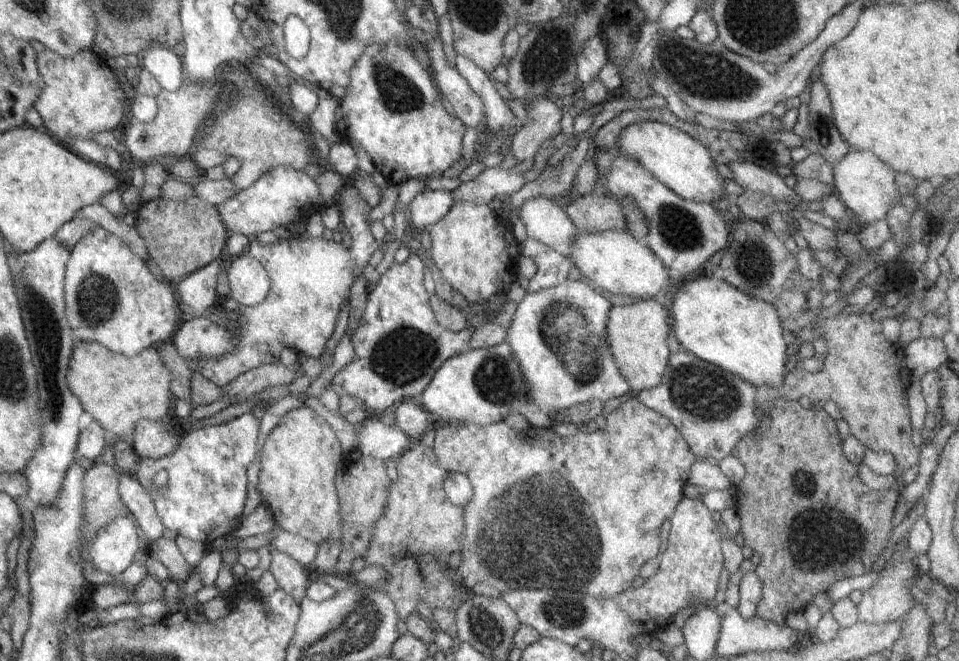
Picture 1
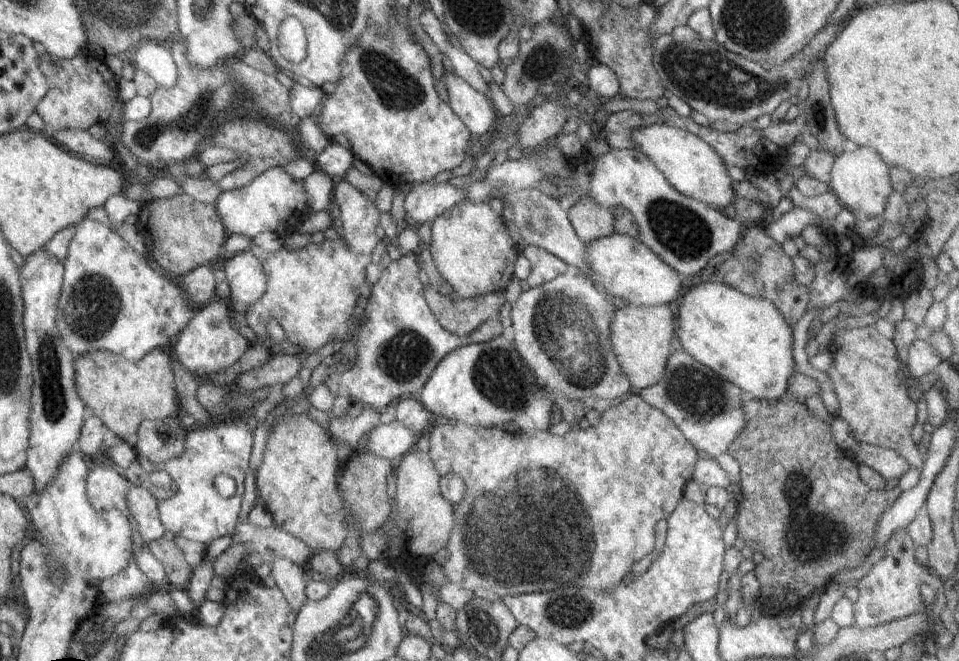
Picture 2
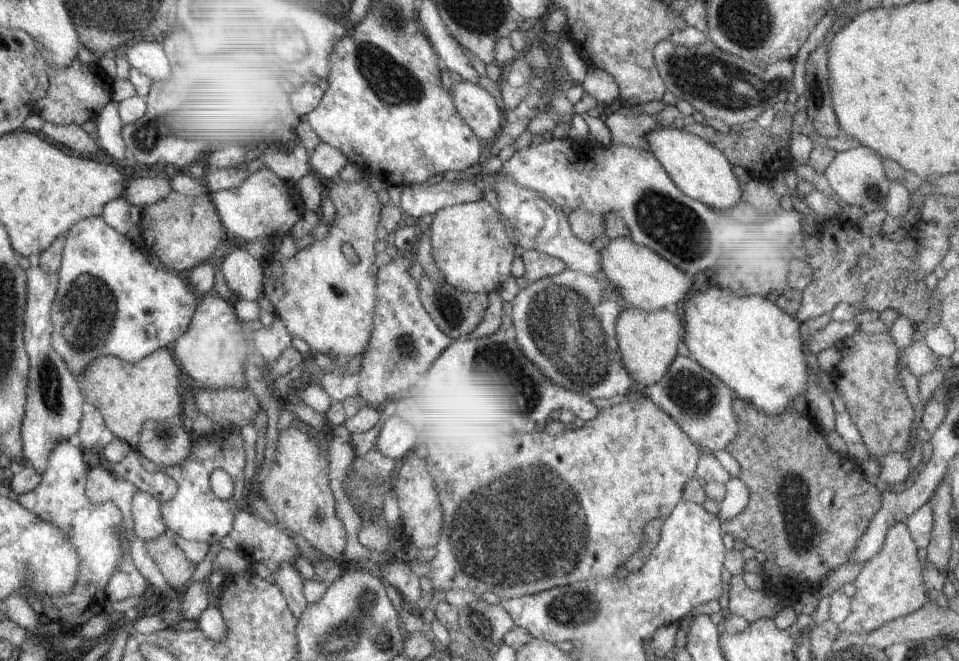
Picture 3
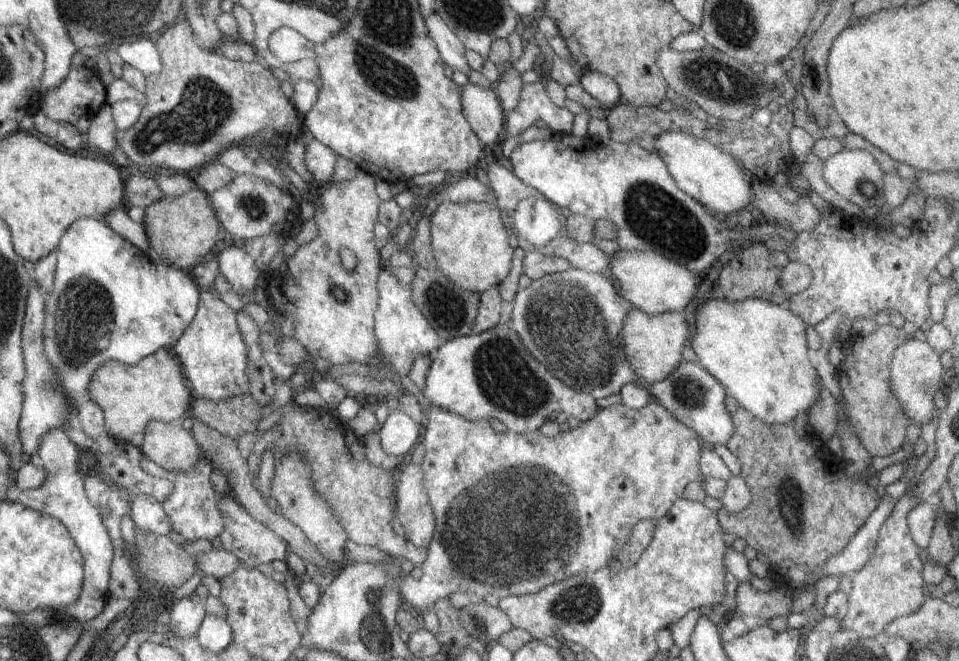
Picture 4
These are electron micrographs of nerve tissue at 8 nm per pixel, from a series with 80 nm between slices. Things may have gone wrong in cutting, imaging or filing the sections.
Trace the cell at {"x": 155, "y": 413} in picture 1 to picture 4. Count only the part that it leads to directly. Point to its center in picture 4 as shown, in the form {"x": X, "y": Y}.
{"x": 132, "y": 396}

